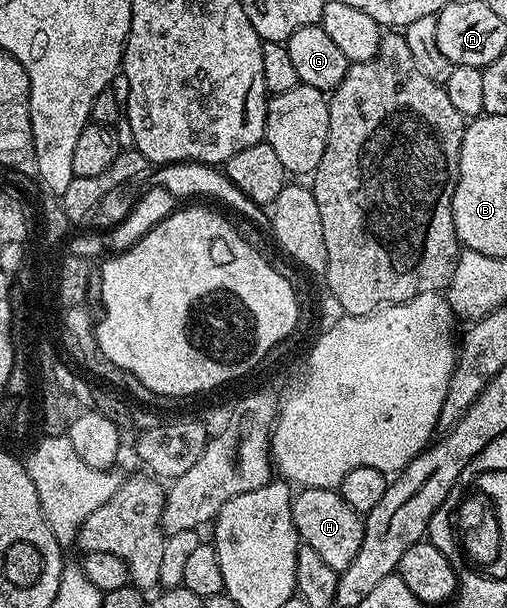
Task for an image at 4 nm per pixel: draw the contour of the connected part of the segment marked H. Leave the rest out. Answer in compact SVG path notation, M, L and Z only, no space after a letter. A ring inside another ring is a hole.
M301 488L292 495L293 519L298 539L304 545L315 548L325 563L331 564L339 572L345 570L355 556L359 556L359 544L363 544L365 523L337 490L323 488Z

